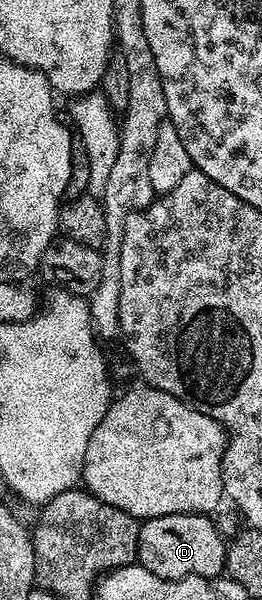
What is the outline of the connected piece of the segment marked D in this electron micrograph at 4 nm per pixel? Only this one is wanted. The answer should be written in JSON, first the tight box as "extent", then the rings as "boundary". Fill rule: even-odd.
{"extent":[136,513,226,581],"boundary":[[[175,513],[147,518],[141,524],[136,556],[146,571],[167,581],[183,577],[211,579],[226,569],[226,540],[216,530],[211,516],[203,513]]]}

